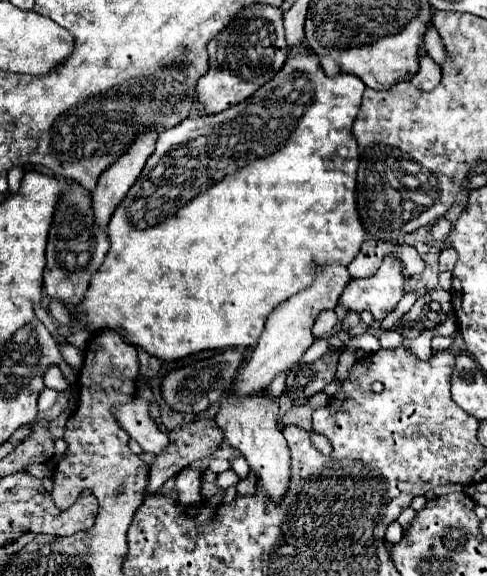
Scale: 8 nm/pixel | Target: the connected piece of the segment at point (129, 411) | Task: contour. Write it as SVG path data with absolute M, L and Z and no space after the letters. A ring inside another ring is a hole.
M134 397L126 405L112 407L112 415L118 425L140 443L140 447L148 453L158 455L168 445L168 435L162 433L154 419L150 417L150 401L142 397Z

